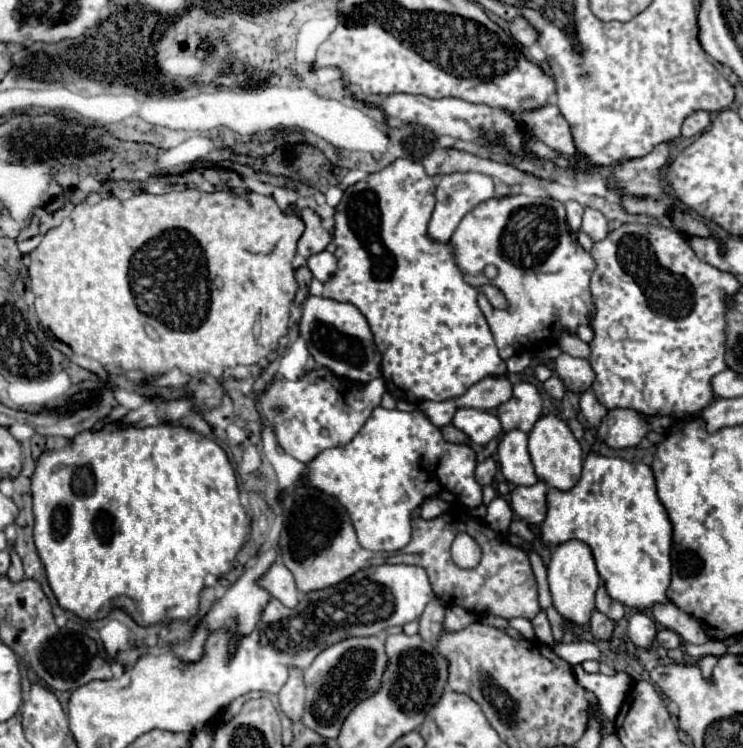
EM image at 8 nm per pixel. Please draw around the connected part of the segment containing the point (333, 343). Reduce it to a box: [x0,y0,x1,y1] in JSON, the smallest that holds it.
[300,295,380,383]

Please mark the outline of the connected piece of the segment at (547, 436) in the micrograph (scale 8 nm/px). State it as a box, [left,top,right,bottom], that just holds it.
[528,413,582,491]

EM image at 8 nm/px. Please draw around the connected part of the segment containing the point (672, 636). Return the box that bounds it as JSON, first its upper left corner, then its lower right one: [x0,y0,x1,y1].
[656,629,680,649]

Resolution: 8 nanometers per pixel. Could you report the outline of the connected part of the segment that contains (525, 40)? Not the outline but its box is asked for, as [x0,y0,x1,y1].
[510,17,536,47]

